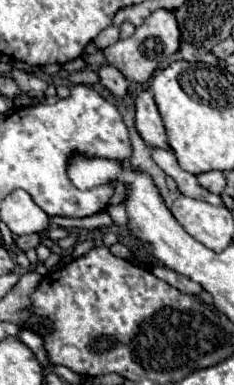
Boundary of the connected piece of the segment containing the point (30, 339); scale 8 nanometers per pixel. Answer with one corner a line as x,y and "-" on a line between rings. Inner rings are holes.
24,329
22,331
22,337
24,337
24,343
32,349
32,353
36,355
36,359
42,363
42,365
48,365
48,357
46,357
46,351
42,347
42,339
38,335
34,335
34,331
30,329

